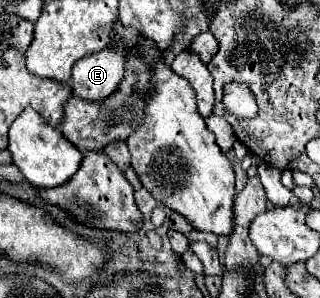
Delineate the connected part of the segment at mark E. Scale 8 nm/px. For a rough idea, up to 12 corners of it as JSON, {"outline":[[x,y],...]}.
{"outline":[[124,43],[72,67],[76,97],[102,101],[124,77]]}

